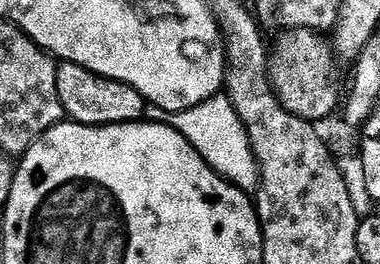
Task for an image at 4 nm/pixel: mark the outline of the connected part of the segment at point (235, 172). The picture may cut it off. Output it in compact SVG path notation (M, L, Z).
M209 97L204 103L188 111L173 114L172 124L223 179L231 181L236 188L242 189L245 193L253 194L257 190L258 164L252 155L244 123L236 113L236 107L232 107L229 97Z

